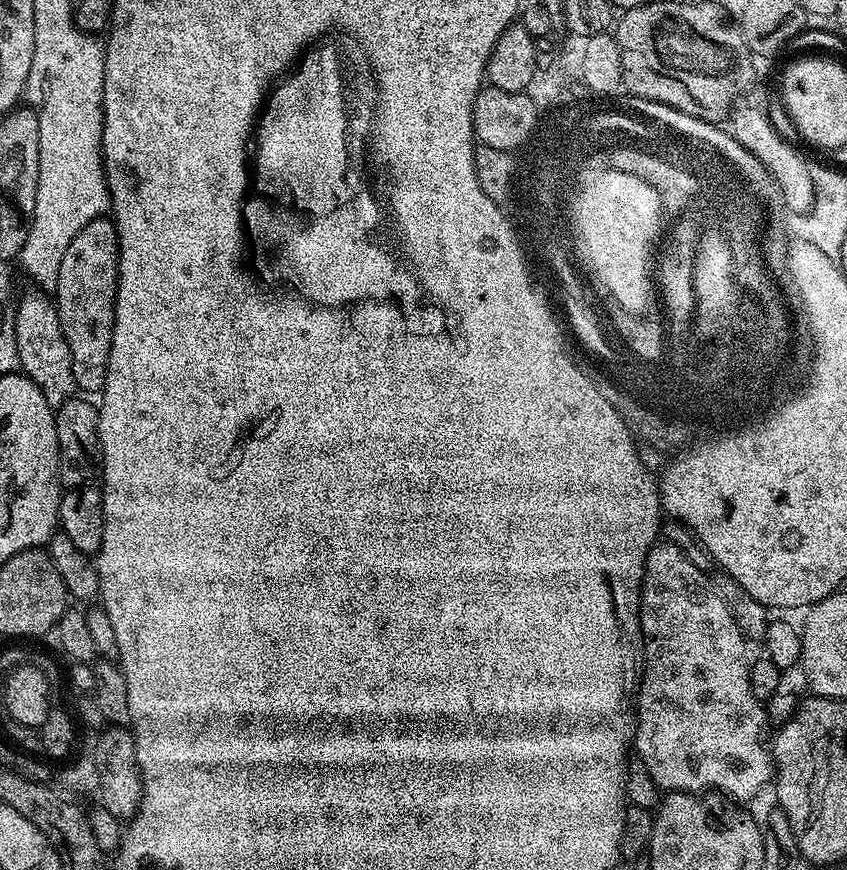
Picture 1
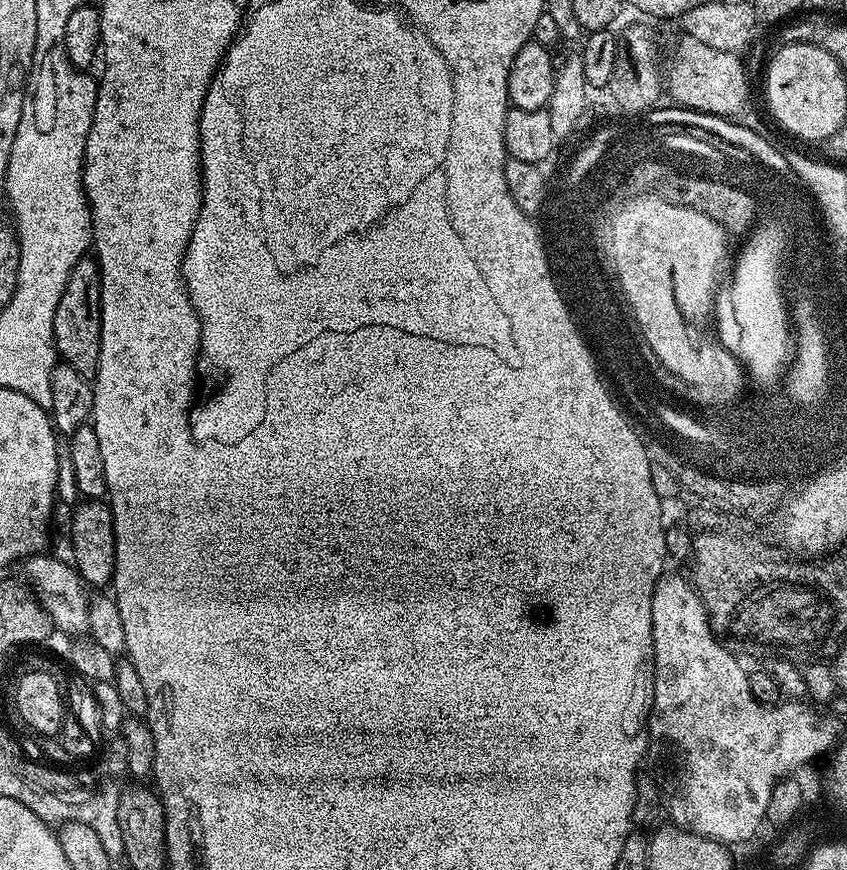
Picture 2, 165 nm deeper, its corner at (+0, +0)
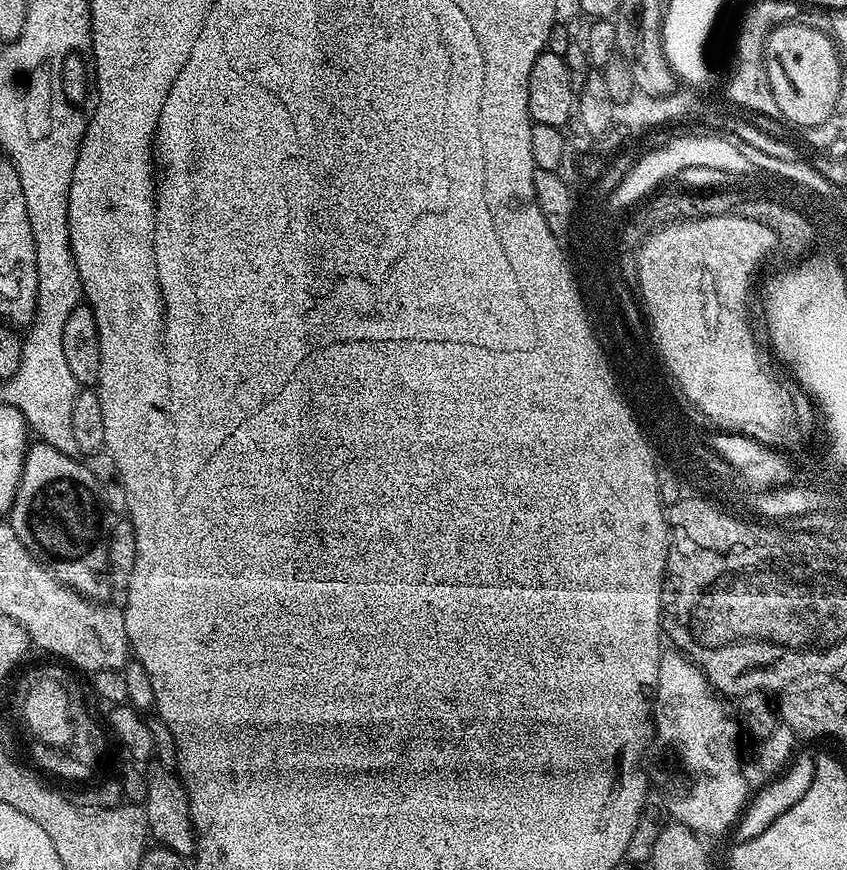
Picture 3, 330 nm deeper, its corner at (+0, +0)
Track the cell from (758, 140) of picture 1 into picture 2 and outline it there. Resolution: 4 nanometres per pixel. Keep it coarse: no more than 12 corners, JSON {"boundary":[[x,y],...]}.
{"boundary":[[684,36],[662,80],[681,108],[727,118],[746,66]]}

